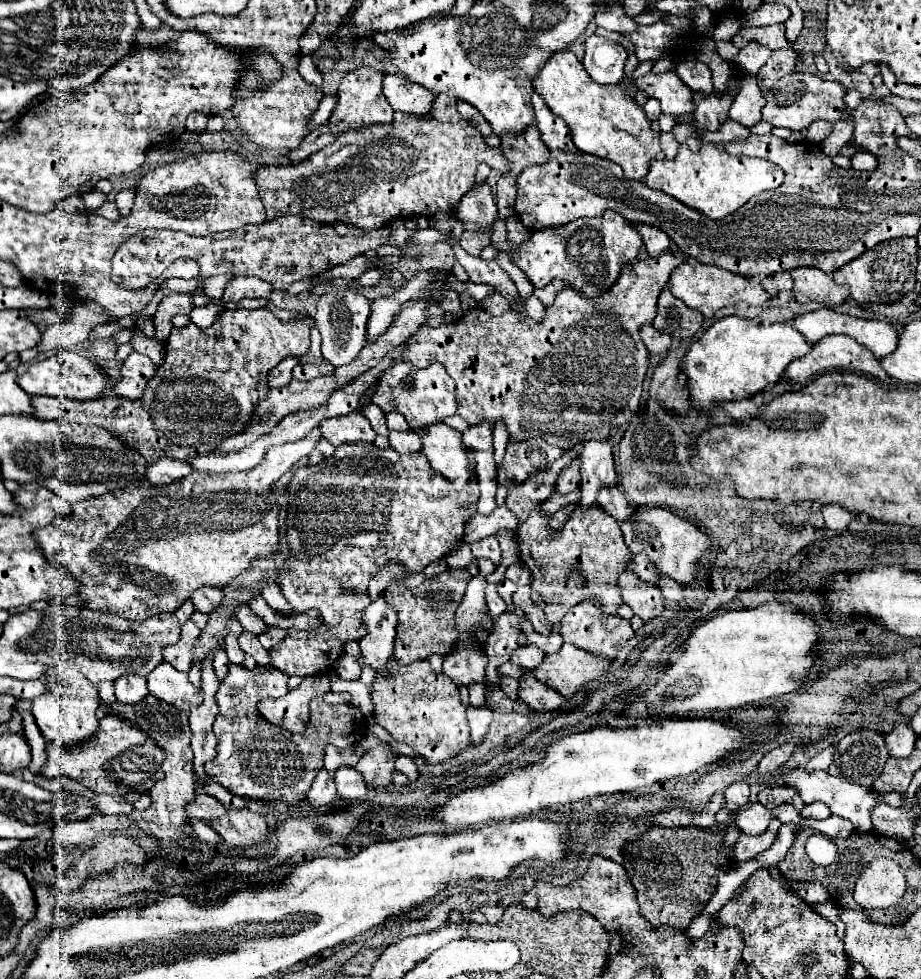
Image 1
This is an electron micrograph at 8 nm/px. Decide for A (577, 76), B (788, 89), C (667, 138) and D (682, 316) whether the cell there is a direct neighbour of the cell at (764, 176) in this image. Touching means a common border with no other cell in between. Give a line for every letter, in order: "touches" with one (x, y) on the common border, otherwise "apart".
A: touches (649, 166)
B: apart
C: touches (676, 154)
D: apart

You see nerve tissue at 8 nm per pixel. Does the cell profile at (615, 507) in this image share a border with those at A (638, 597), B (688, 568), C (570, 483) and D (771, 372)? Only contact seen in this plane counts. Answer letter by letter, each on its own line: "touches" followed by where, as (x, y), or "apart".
A: apart
B: touches (629, 517)
C: apart
D: apart

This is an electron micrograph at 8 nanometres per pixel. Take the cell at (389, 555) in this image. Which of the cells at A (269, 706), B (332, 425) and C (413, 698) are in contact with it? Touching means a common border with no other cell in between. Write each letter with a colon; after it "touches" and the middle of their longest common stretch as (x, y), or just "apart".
A: touches (314, 675)
B: touches (355, 442)
C: apart

